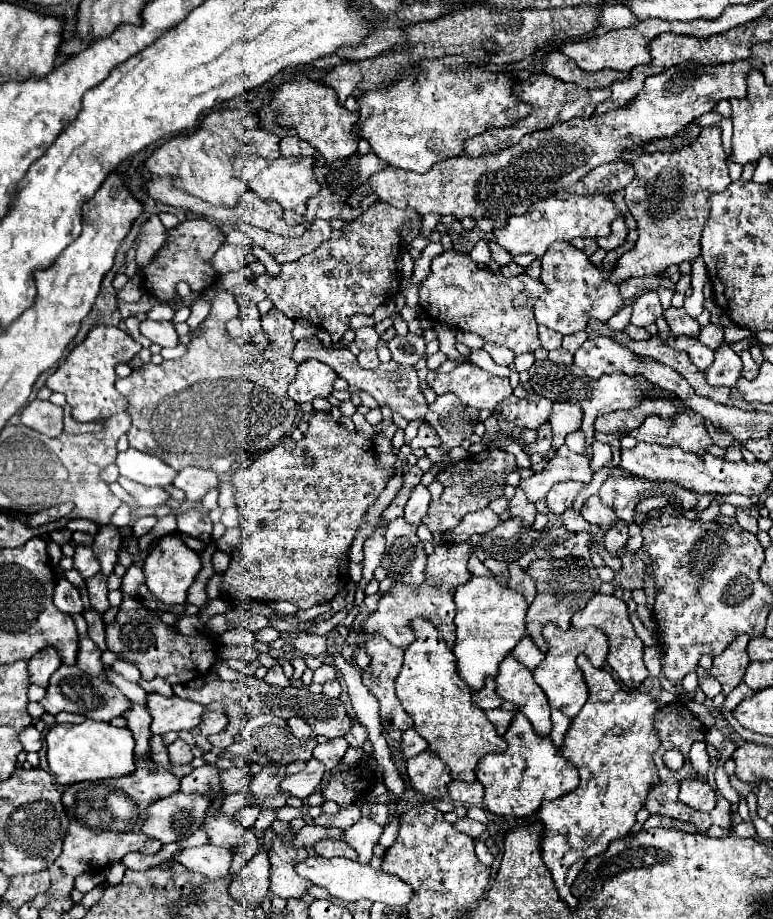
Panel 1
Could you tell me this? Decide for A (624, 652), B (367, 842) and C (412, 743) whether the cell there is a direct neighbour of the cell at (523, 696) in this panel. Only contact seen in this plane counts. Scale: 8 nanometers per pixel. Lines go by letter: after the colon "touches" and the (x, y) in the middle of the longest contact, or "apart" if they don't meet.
A: apart
B: apart
C: apart

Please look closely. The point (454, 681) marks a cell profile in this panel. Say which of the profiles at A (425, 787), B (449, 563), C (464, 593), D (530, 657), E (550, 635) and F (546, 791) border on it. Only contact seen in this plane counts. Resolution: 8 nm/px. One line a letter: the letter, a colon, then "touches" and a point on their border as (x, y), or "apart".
A: touches (442, 760)
B: touches (433, 624)
C: touches (458, 671)
D: apart
E: apart
F: touches (489, 753)

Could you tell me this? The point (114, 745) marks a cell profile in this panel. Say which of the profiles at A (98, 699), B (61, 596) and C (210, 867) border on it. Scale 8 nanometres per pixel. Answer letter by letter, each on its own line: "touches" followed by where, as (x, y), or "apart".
A: touches (97, 720)
B: apart
C: apart

